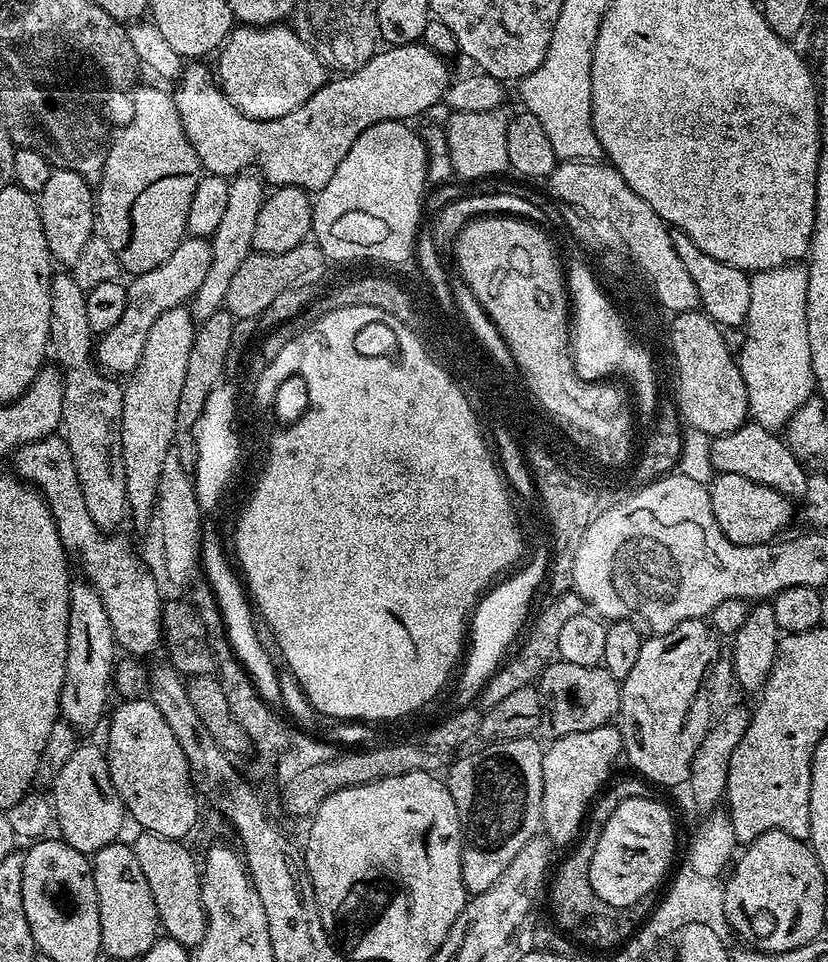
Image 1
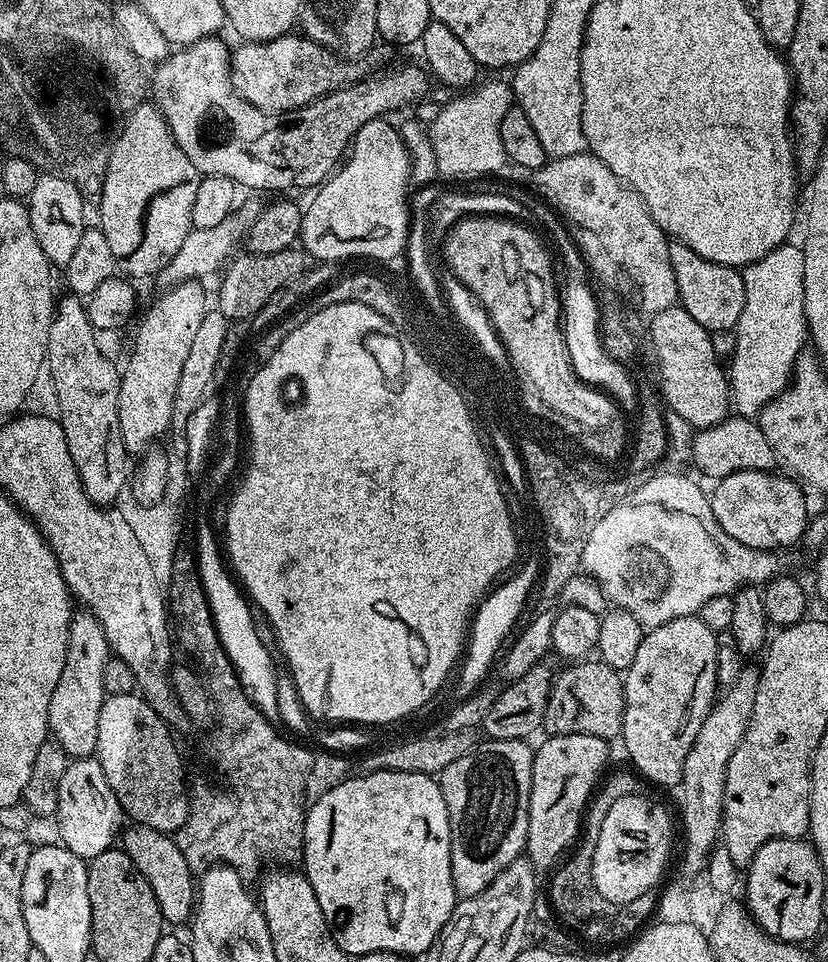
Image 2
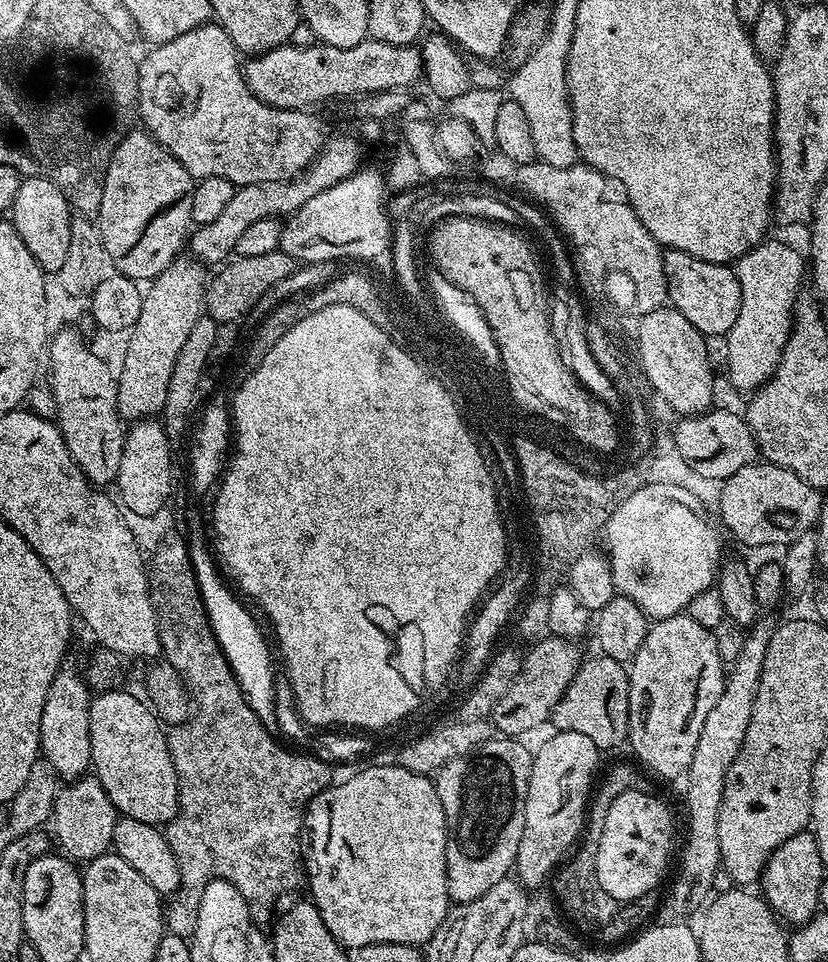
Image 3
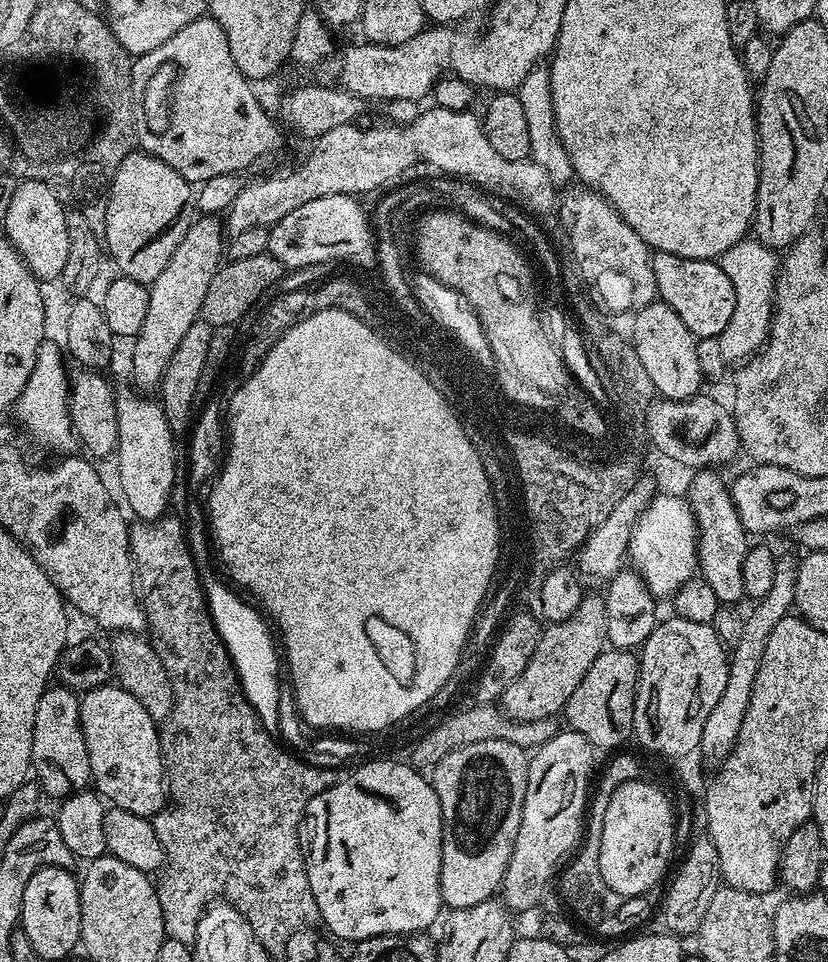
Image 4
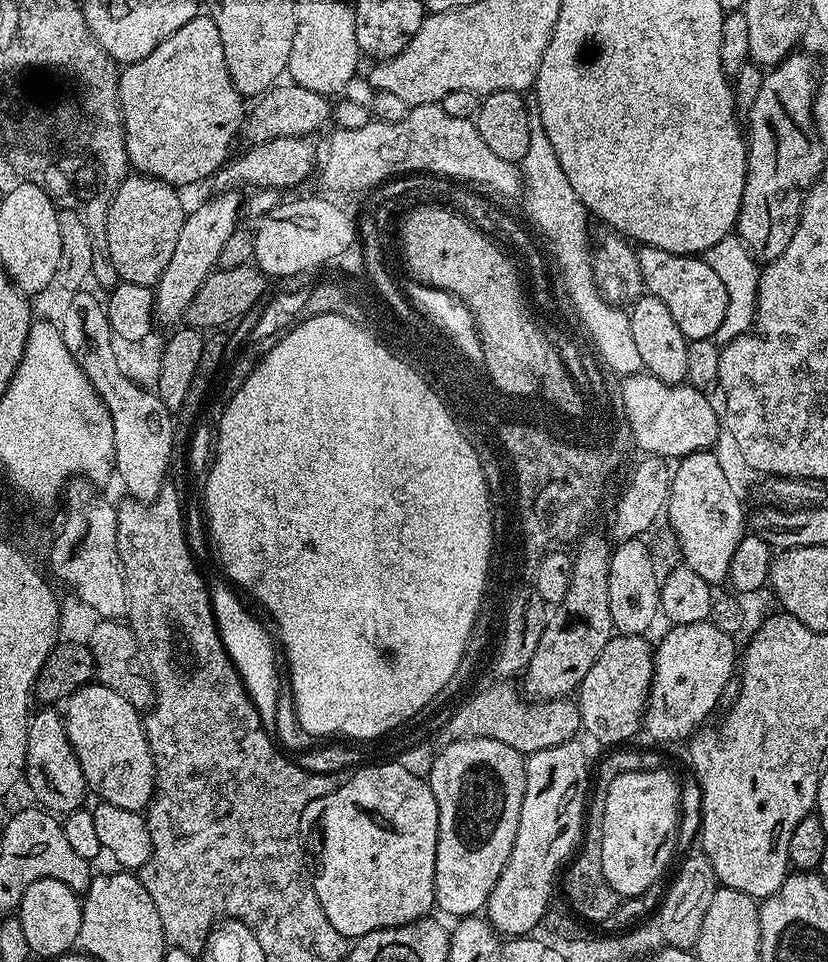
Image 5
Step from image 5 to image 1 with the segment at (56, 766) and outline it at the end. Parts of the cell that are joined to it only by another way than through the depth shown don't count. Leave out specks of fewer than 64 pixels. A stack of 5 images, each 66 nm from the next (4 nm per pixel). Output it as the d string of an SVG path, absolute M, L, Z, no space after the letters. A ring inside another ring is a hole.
M84 578L73 579L70 583L70 614L68 615L68 645L66 646L66 678L60 695L60 714L77 733L84 734L96 728L106 716L104 706L108 702L108 692L112 682L112 670L118 659L116 631L110 626L110 618L106 618L106 606L102 606L102 598L98 598L98 590Z

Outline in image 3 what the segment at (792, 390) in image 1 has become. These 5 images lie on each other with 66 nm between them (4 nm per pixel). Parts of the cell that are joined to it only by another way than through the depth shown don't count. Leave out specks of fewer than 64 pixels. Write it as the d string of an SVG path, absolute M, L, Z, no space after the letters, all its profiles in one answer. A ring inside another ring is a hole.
M765 239L754 246L746 254L734 261L734 271L738 278L738 286L742 286L742 306L734 326L728 331L729 364L726 369L728 380L740 392L751 394L771 376L782 358L782 350L786 346L788 336L792 332L792 313L801 295L800 282L806 276L806 260L800 257L796 248L783 244L780 240Z

